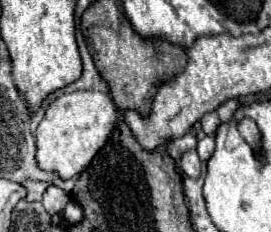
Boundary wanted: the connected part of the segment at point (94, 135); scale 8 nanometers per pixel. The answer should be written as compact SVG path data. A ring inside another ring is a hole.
M77 91L57 97L45 111L37 127L37 163L45 171L55 171L61 179L77 177L107 143L115 125L119 123L117 107L107 93Z

